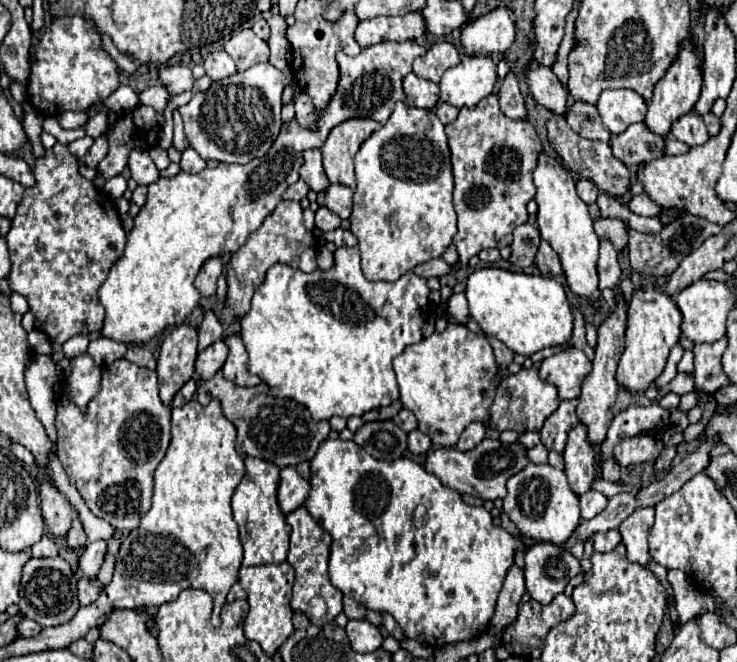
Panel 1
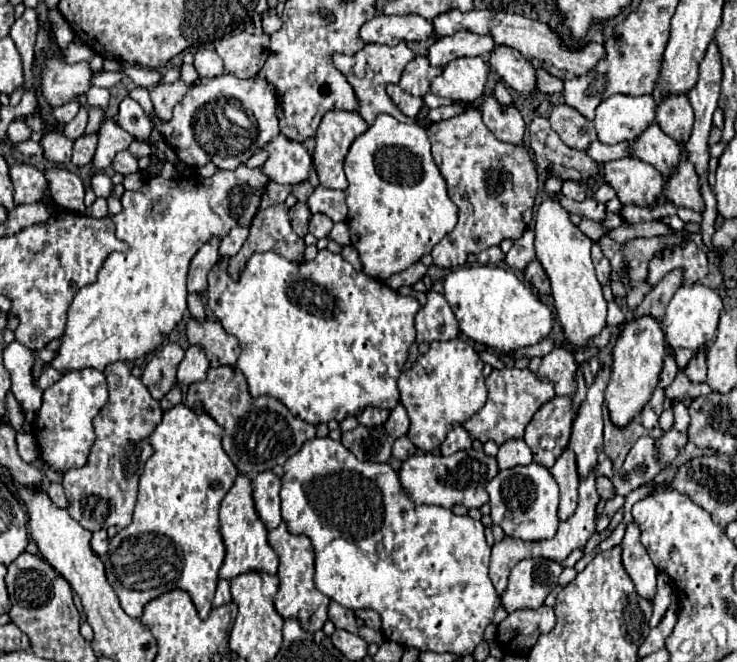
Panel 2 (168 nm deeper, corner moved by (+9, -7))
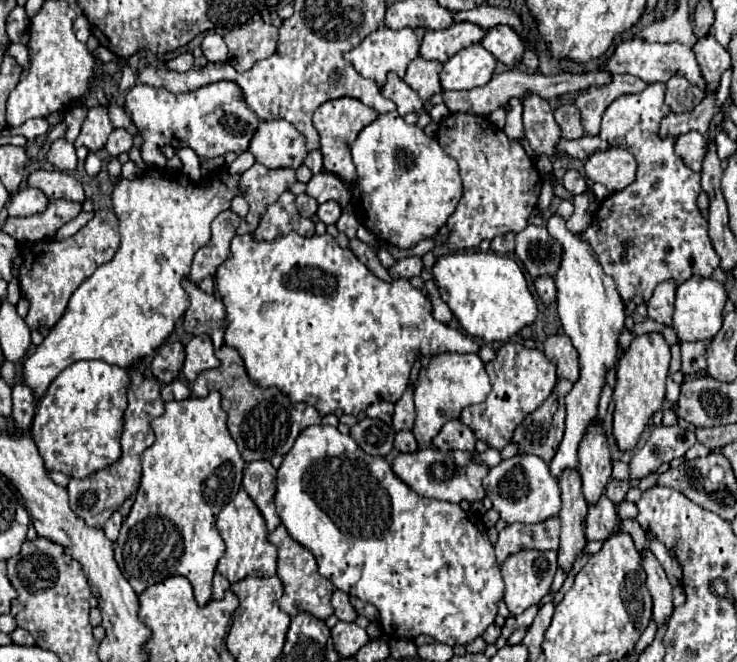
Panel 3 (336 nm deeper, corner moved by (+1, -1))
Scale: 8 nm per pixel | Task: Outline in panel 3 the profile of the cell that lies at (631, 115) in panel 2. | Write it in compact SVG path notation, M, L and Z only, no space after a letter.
M652 83L640 93L618 97L606 109L606 113L602 117L600 139L604 139L606 143L610 143L614 147L628 149L636 157L636 163L638 163L636 181L626 185L624 189L608 195L606 199L602 199L596 213L592 215L590 225L584 231L576 233L576 237L580 241L590 243L590 247L594 249L606 275L614 277L622 301L630 301L636 295L640 295L644 301L648 301L652 297L652 291L656 289L656 285L660 285L664 281L674 281L678 287L678 285L682 285L682 281L686 281L694 275L710 277L712 271L720 265L718 255L708 237L706 219L700 215L700 209L696 205L696 199L702 191L700 173L686 167L682 157L676 155L676 151L674 151L676 137L660 137L658 135L660 121L670 111L668 105L664 103L664 91L666 91L664 83Z

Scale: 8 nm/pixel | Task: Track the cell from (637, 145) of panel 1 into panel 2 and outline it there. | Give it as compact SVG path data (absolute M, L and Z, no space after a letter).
M652 123L636 139L630 141L630 157L650 163L662 173L670 173L678 167L678 161L682 159L682 149L674 139L662 133L658 123Z

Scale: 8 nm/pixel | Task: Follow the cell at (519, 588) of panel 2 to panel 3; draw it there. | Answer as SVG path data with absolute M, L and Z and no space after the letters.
M522 549L514 555L510 555L502 565L502 579L504 579L504 603L508 605L512 615L524 613L530 605L538 605L540 599L550 591L552 579L558 571L556 563L556 551L536 551L536 549Z

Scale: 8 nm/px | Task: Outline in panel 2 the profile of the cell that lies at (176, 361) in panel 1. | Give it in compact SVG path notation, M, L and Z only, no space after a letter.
M164 343L156 349L152 361L142 373L142 383L154 399L162 399L176 385L176 371L184 359L184 349L178 343Z

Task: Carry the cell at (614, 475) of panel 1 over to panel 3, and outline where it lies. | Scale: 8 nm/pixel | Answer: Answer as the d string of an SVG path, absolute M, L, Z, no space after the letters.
M612 479L610 485L606 485L606 497L608 497L614 505L620 505L620 503L626 499L628 489L630 489L630 483L628 483L628 481L616 481L616 479Z

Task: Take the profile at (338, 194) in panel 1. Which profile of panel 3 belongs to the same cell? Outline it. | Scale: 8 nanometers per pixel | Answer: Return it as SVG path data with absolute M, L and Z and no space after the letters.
M328 173L312 175L312 179L306 183L306 195L314 197L318 203L338 201L342 207L350 201L348 187L342 183L342 179Z

